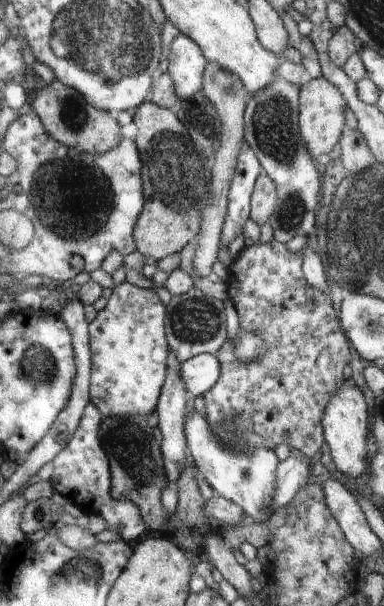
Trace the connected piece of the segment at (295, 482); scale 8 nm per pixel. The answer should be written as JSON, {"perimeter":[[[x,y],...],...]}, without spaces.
{"perimeter":[[[290,455],[284,461],[279,461],[276,470],[276,490],[272,509],[285,506],[295,498],[295,495],[307,483],[311,472],[310,459],[296,458]]]}

